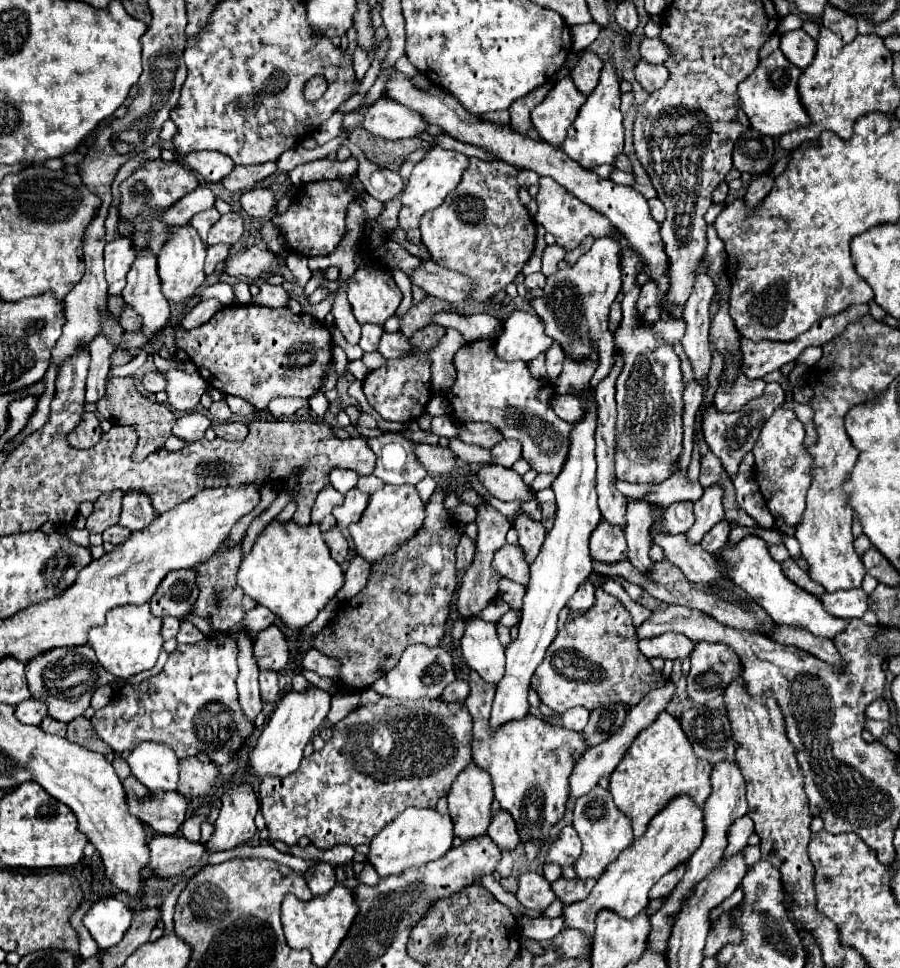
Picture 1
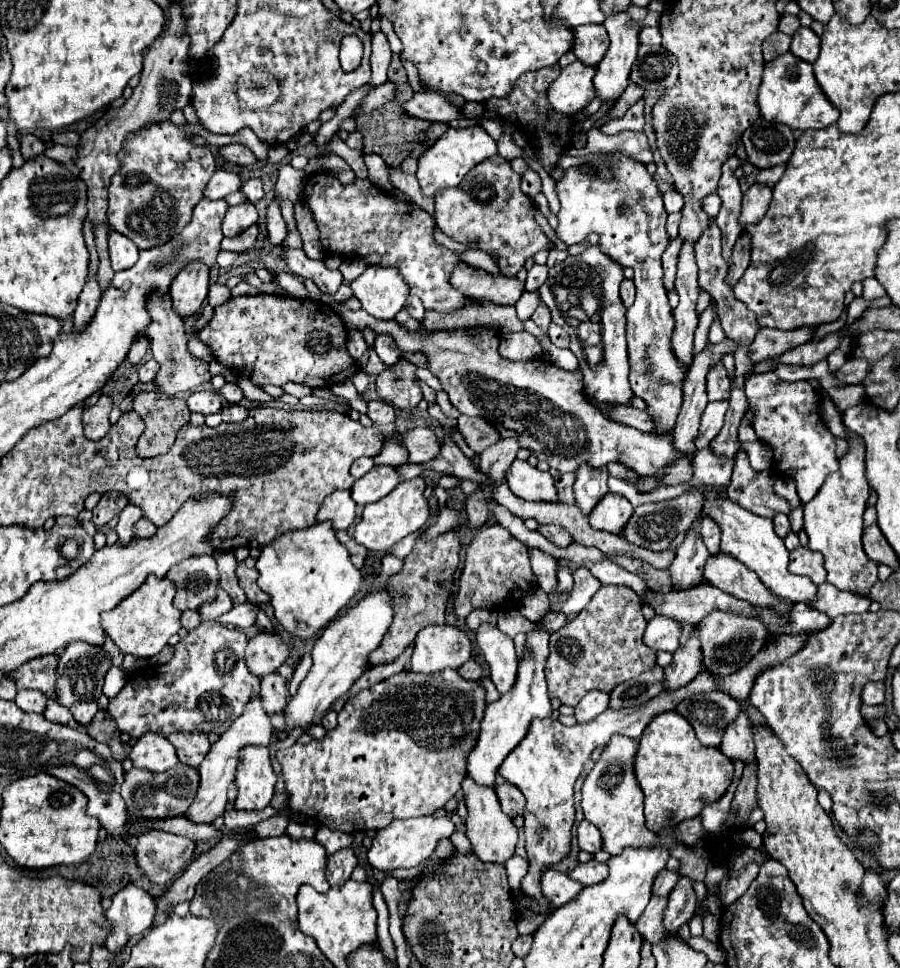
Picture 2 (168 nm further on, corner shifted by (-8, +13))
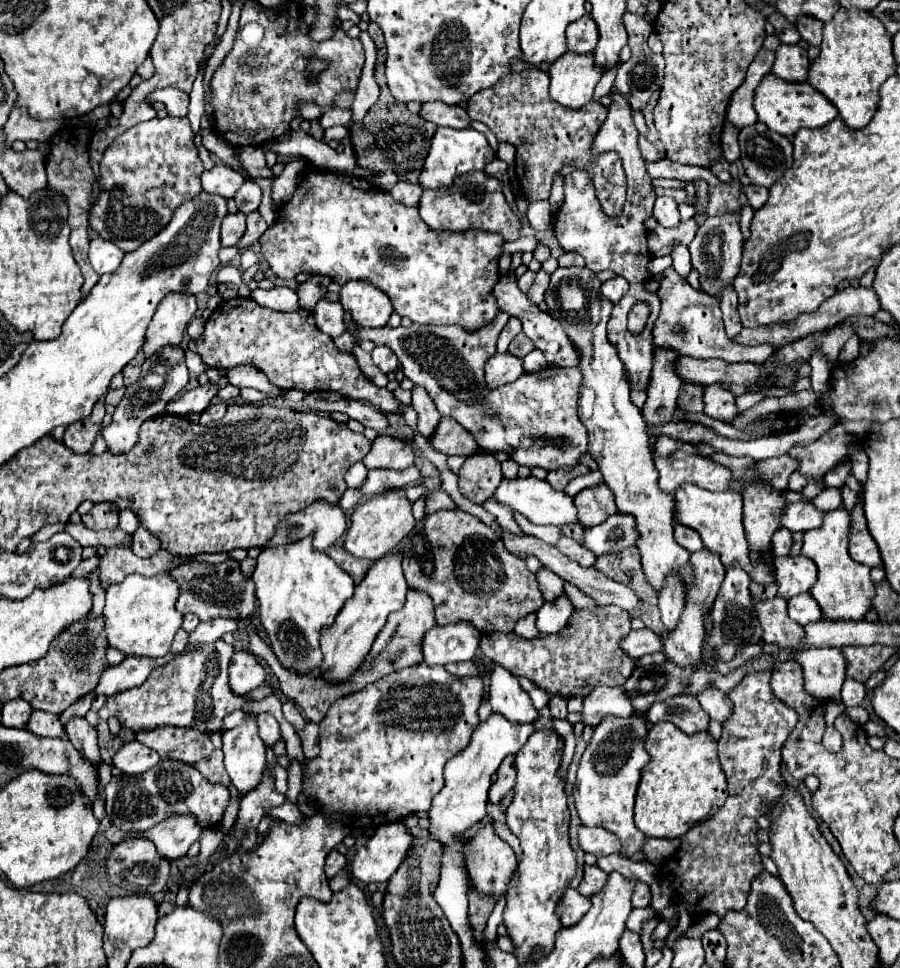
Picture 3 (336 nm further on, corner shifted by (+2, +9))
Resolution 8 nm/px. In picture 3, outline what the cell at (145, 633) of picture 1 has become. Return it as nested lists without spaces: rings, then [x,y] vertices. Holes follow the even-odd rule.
[[[167,571],[153,577],[127,575],[121,583],[111,585],[103,609],[109,645],[139,657],[163,657],[169,653],[171,641],[183,623],[183,615],[175,609],[179,591],[179,583]]]

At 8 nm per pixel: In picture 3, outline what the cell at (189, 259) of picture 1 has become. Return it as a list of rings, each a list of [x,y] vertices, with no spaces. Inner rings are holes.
[[[169,293],[159,309],[153,315],[153,321],[147,327],[143,353],[145,359],[161,353],[165,347],[177,347],[183,339],[183,333],[197,311],[193,295]]]

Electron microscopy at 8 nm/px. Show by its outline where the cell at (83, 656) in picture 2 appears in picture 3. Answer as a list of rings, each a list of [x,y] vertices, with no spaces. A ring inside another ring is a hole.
[[[73,717],[65,725],[65,731],[67,731],[69,741],[85,757],[85,761],[89,761],[95,769],[99,769],[101,753],[99,753],[99,745],[97,745],[97,731],[87,723],[87,719]]]

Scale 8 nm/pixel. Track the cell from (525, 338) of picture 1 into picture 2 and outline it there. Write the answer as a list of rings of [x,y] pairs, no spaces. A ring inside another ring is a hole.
[[[521,331],[521,333],[507,333],[505,339],[501,339],[499,353],[511,361],[531,361],[541,357],[543,347],[535,335]]]

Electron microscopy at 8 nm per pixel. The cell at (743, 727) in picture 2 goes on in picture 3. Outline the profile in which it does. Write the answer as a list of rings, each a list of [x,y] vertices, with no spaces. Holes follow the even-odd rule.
[[[715,687],[703,689],[703,691],[697,695],[697,699],[699,699],[699,703],[703,705],[703,709],[709,713],[709,717],[717,719],[719,723],[723,723],[723,721],[731,715],[733,705],[731,705],[729,697],[727,697],[725,693],[721,693],[719,689],[715,689]]]

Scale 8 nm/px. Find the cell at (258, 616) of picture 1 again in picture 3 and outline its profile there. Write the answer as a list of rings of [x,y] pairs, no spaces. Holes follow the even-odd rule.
[[[215,619],[215,621],[205,621],[199,623],[197,629],[193,633],[189,633],[189,643],[213,643],[217,641],[223,633],[235,631],[237,629],[237,621],[227,621],[227,619]]]

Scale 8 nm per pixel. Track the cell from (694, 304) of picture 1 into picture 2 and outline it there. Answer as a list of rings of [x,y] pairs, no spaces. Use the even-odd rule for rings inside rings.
[[[723,363],[711,365],[711,369],[707,373],[707,395],[709,395],[709,401],[729,399],[729,389],[731,389],[731,381],[729,381],[729,375],[727,375]]]

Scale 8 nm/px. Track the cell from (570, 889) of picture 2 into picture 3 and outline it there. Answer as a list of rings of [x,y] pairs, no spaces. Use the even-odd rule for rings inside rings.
[[[569,887],[567,895],[563,895],[563,905],[559,905],[559,915],[563,927],[571,927],[581,921],[581,917],[591,909],[591,901],[583,897],[577,889]]]

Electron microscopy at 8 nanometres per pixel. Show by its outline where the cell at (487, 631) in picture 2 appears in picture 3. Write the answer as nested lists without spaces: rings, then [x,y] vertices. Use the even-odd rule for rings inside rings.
[[[495,665],[491,673],[489,703],[495,713],[503,715],[511,723],[537,723],[539,711],[533,707],[531,697],[523,691],[517,677],[507,673],[501,665]]]

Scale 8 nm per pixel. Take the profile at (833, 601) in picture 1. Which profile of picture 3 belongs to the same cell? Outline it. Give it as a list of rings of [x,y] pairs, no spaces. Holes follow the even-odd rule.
[[[809,593],[795,595],[787,601],[789,617],[797,621],[799,625],[807,625],[813,621],[819,621],[819,605],[815,605],[815,599]]]

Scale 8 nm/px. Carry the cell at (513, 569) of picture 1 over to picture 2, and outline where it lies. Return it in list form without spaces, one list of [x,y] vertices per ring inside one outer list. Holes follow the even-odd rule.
[[[529,549],[529,559],[531,559],[531,569],[533,569],[533,575],[537,577],[539,587],[545,593],[553,593],[557,561],[551,555],[543,553],[541,549]]]

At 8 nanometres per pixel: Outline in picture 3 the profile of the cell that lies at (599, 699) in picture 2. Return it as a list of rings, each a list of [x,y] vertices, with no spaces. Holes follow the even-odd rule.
[[[599,687],[593,689],[585,703],[583,703],[583,723],[585,725],[599,725],[603,717],[631,717],[635,713],[629,697],[625,695],[623,687]]]

